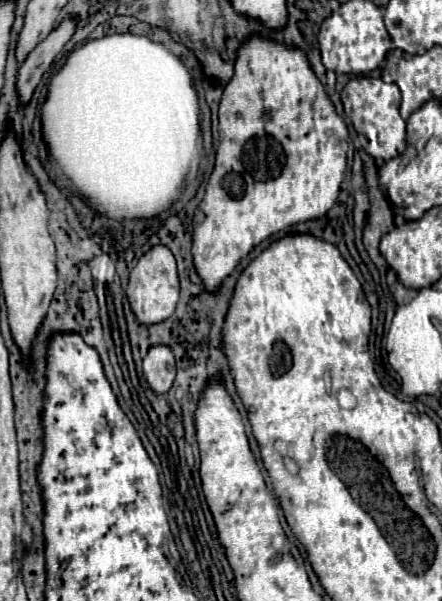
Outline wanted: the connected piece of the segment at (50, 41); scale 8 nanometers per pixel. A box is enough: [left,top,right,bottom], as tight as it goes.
[17,17,77,103]

